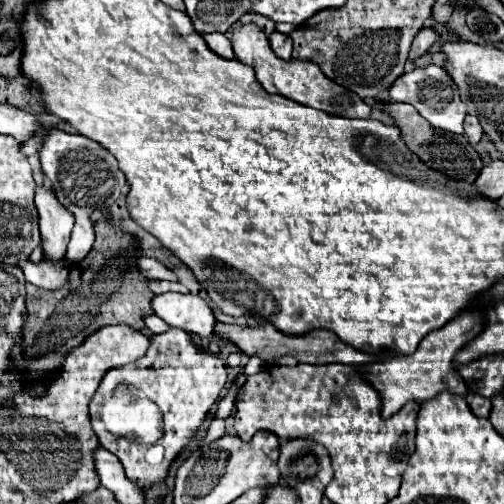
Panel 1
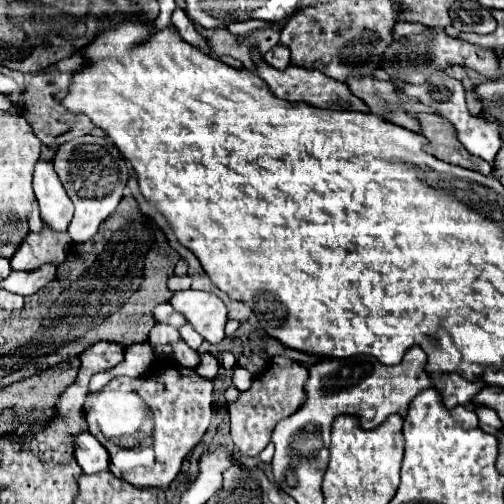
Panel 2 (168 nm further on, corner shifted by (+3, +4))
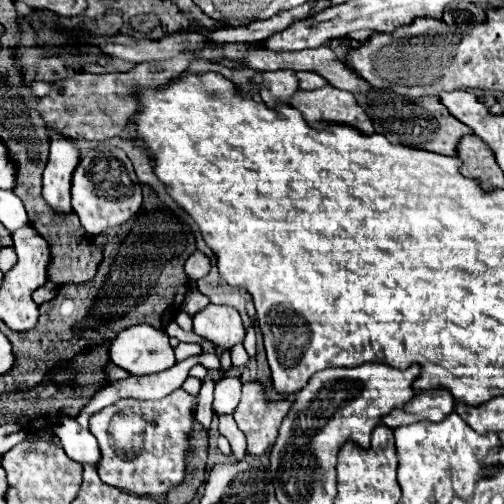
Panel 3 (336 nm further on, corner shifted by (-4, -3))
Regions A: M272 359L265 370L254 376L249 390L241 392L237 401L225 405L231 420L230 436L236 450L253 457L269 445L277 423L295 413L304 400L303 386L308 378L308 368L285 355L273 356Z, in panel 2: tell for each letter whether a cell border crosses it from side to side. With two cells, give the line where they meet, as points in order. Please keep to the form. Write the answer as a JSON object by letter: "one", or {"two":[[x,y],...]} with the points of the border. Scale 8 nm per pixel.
{"A":"one"}

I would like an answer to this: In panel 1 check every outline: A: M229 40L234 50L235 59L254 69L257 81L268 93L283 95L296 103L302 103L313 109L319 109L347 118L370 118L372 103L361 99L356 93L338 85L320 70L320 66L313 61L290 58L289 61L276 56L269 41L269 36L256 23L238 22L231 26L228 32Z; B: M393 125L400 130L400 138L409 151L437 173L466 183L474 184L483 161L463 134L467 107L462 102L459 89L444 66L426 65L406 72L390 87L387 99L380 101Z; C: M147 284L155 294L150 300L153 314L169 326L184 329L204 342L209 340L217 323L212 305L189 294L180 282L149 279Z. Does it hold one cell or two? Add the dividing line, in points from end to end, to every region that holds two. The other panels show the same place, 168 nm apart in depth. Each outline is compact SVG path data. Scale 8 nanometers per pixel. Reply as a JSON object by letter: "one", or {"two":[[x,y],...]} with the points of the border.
{"A":"one","B":{"two":[[387,99],[407,102],[433,126],[462,134]]},"C":{"two":[[188,294],[167,291],[155,295]]}}

